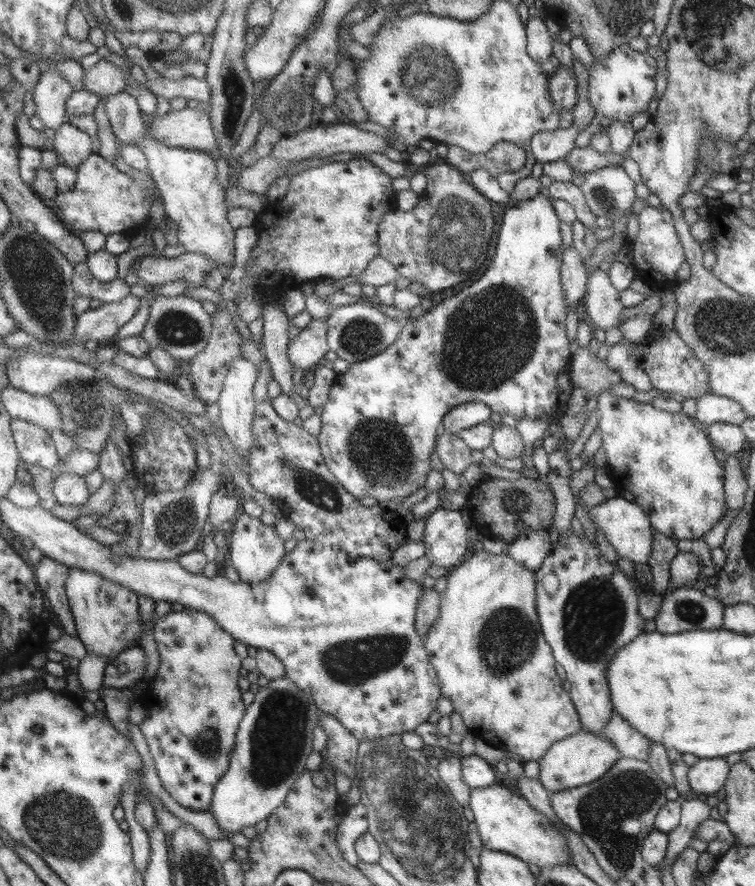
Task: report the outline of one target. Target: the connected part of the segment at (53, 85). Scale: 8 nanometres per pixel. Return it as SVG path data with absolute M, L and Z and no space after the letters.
M55 69L40 73L32 90L32 99L34 116L45 128L55 131L66 122L65 101L72 92L69 83Z

